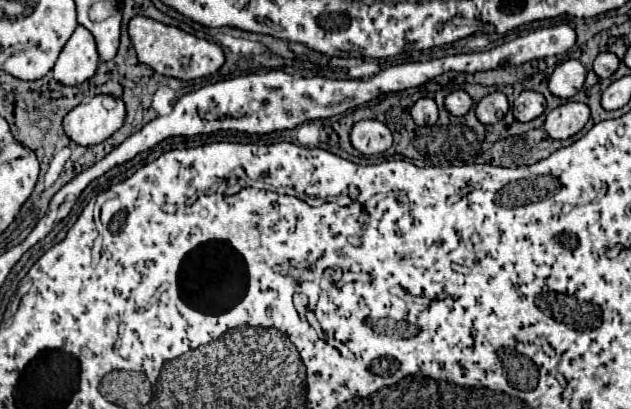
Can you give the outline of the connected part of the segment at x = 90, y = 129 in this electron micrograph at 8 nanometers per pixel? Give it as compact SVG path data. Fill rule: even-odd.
M95 96L91 102L79 104L63 118L63 128L71 142L79 146L101 144L123 126L125 120L123 100L117 98L115 108L111 110L103 108L101 100L103 96Z

